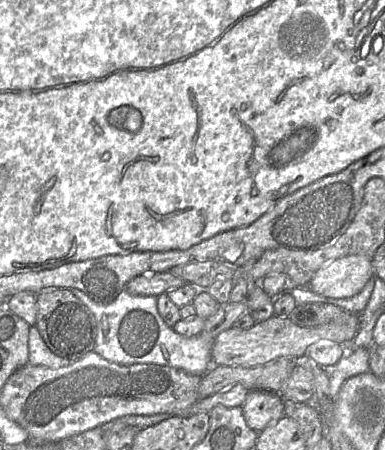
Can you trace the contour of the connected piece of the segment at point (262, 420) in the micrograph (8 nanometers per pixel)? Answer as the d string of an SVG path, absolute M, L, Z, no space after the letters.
M249 391L242 405L247 425L257 431L278 420L284 414L284 398L275 391Z

